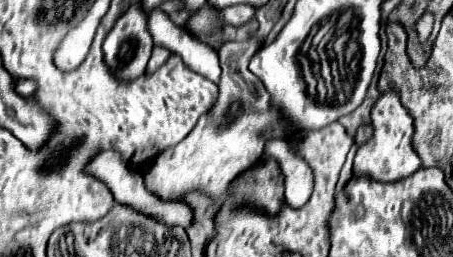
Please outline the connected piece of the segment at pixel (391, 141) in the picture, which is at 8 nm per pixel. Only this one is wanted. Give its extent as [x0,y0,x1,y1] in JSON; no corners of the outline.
[353,92,421,182]

